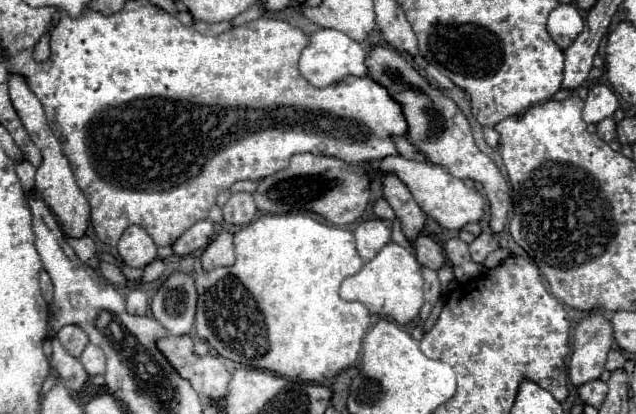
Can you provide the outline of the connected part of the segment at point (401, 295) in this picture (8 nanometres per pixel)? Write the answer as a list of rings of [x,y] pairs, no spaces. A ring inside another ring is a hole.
[[[391,241],[371,261],[367,261],[359,273],[341,283],[339,295],[345,301],[359,301],[367,305],[367,309],[375,315],[387,315],[399,325],[407,325],[417,317],[423,305],[421,265],[415,261],[415,255],[409,249]]]

